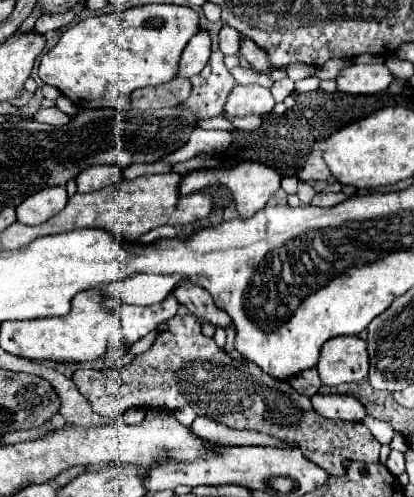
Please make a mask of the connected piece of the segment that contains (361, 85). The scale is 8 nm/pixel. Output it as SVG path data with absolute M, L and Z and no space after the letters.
M383 63L349 65L337 75L337 89L353 95L373 95L389 87L393 73Z

